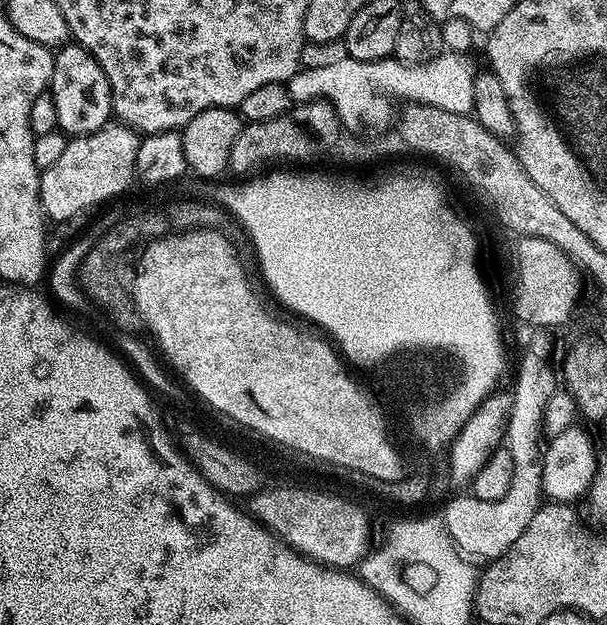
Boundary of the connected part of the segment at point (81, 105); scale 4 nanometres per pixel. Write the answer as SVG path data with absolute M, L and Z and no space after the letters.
M66 44L54 54L54 67L50 77L48 93L56 106L58 130L67 136L91 134L107 125L112 118L112 92L108 78L92 52L83 46Z

